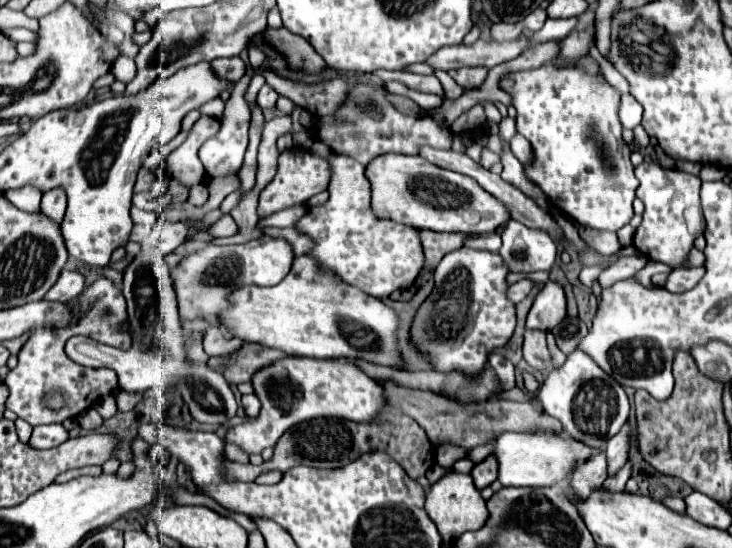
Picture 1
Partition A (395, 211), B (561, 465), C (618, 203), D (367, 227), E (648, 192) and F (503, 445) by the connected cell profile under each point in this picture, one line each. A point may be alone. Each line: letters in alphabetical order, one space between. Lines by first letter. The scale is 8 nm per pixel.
A
B F
C
D
E

